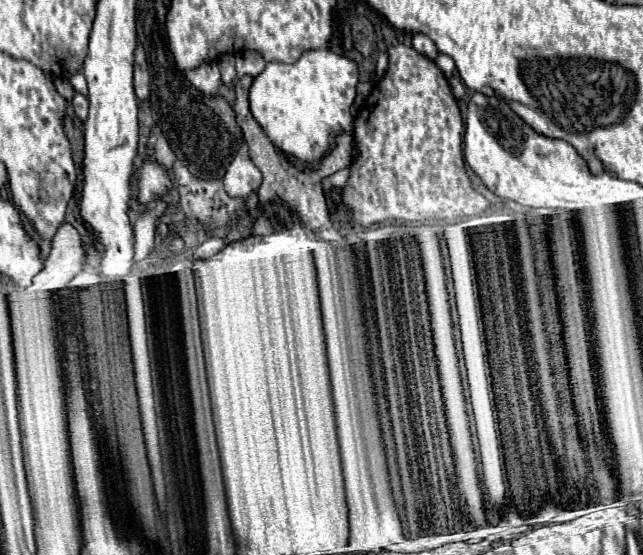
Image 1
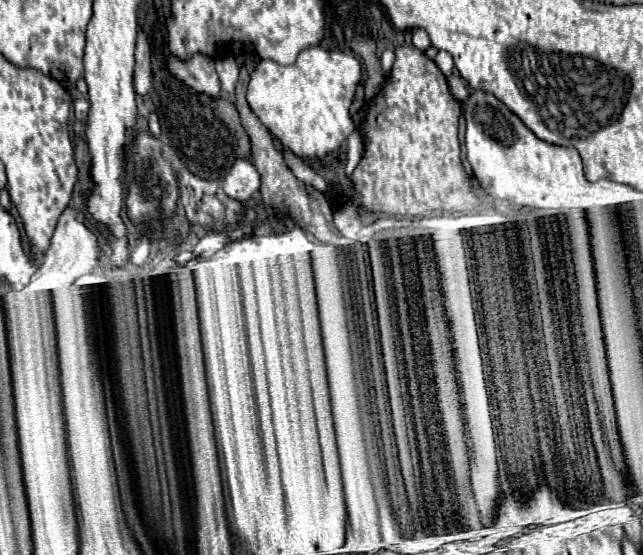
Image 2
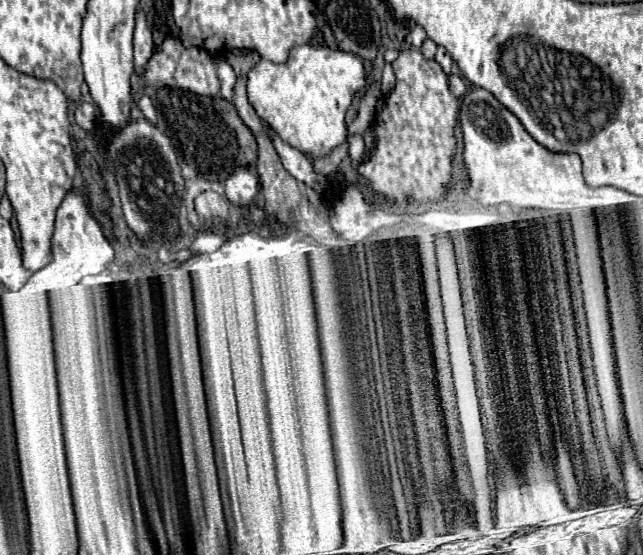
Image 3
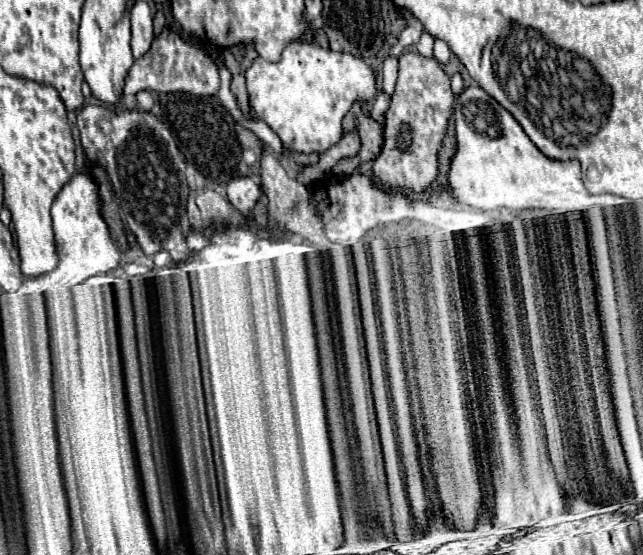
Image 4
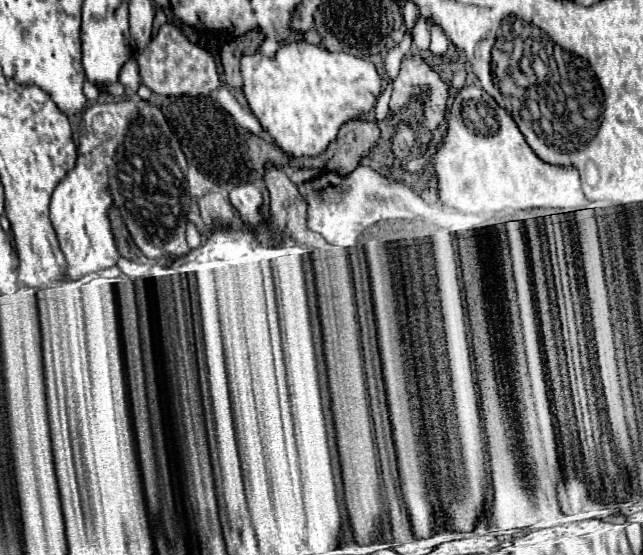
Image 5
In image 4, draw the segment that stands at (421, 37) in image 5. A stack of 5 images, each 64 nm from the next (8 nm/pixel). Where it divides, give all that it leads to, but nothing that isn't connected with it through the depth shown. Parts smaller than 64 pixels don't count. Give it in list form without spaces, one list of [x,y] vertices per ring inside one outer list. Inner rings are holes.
[[[424,32],[422,38],[420,38],[420,42],[416,44],[416,50],[418,50],[422,56],[432,58],[432,48],[434,48],[434,38],[432,38],[428,32]]]

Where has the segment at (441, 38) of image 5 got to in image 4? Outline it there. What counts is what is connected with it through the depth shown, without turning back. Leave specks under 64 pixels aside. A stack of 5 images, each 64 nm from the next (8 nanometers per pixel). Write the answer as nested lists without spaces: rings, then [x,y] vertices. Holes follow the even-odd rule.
[[[436,40],[436,44],[434,44],[434,58],[442,64],[448,64],[448,60],[450,60],[450,48],[442,40]]]

